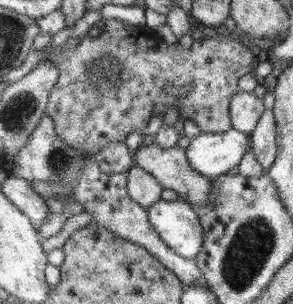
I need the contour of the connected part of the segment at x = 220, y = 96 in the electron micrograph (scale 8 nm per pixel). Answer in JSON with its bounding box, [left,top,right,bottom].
[45,19,252,155]

